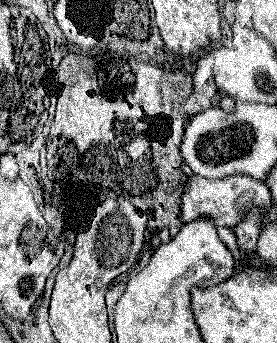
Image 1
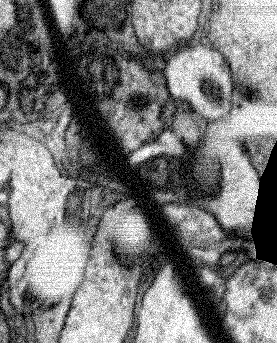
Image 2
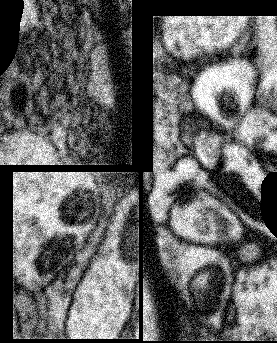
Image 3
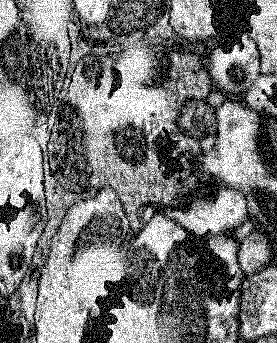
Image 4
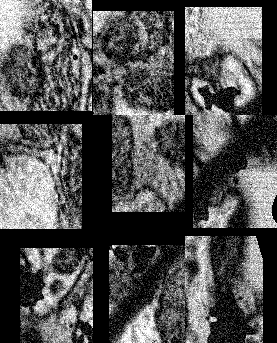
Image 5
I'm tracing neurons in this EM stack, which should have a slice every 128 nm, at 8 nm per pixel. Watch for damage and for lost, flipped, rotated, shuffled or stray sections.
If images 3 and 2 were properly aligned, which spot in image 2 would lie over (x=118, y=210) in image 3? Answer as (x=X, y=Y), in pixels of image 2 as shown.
(x=106, y=213)

